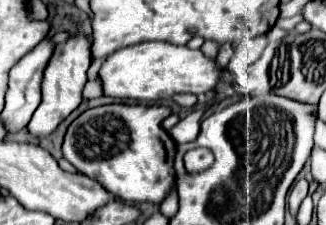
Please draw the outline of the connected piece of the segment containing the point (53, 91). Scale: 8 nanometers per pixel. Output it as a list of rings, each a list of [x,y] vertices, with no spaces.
[[[71,36],[67,42],[57,44],[55,54],[53,54],[49,66],[45,68],[45,76],[43,76],[43,84],[41,84],[43,100],[27,126],[29,134],[33,138],[51,136],[57,130],[57,126],[81,104],[81,90],[87,82],[87,70],[91,64],[89,46],[91,46],[91,42],[85,36]]]

